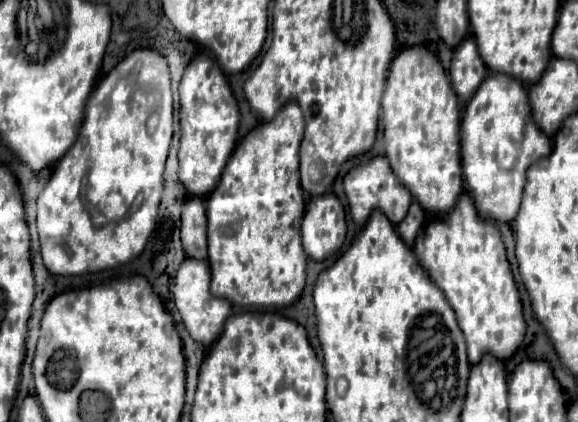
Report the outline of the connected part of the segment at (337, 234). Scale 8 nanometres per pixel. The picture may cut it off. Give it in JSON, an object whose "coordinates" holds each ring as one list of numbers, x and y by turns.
{"coordinates":[[333,192,307,202,301,236,303,248,313,260,325,260,327,256,339,252,345,242,345,234,345,208]]}

